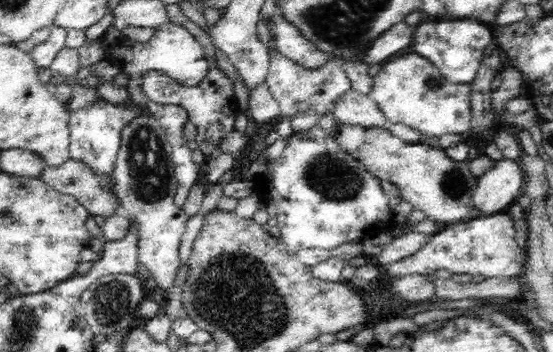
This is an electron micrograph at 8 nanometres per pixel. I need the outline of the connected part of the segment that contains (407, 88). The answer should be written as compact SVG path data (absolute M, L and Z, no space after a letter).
M410 51L383 65L373 77L370 99L373 99L387 121L402 123L419 131L422 137L440 137L446 134L465 135L470 129L472 114L469 83L452 83L422 55Z

